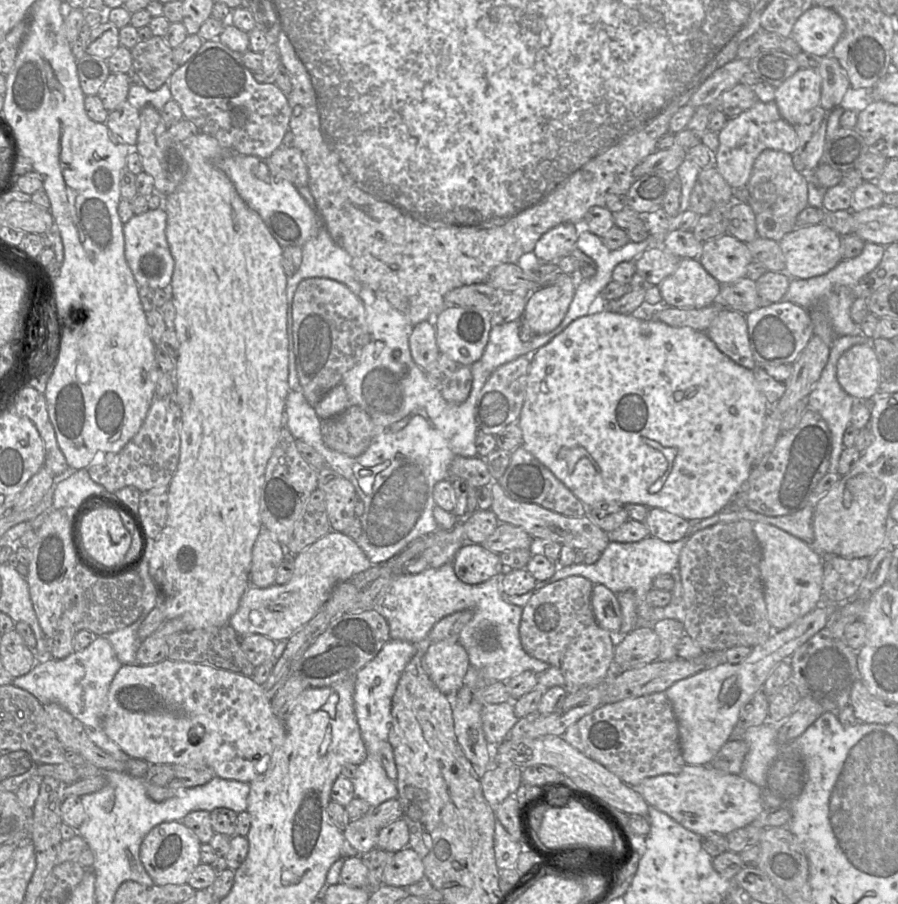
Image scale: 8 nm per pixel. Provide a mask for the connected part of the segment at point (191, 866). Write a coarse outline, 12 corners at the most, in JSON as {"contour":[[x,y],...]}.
{"contour":[[181,821],[154,827],[140,860],[155,885],[185,884],[201,843]]}

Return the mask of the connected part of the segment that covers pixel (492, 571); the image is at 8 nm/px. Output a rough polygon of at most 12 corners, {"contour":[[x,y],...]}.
{"contour":[[464,544],[452,564],[458,579],[480,584],[504,572],[500,555]]}

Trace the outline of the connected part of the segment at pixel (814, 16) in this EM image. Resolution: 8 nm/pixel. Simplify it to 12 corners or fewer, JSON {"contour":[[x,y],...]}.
{"contour":[[812,6],[790,37],[802,52],[823,57],[845,24],[833,8]]}

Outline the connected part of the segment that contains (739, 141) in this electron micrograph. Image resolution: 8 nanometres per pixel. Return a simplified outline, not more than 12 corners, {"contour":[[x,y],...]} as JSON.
{"contour":[[758,101],[718,132],[716,170],[745,188],[764,150],[791,155],[794,127]]}

